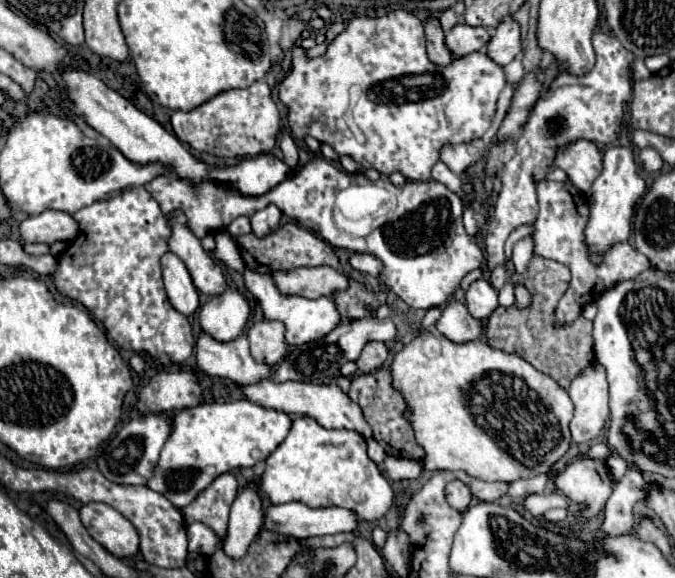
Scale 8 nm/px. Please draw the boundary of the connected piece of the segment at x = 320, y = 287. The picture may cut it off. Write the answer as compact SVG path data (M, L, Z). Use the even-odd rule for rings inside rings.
M299 267L293 271L275 271L273 279L281 293L307 299L329 297L349 287L349 277L333 267Z

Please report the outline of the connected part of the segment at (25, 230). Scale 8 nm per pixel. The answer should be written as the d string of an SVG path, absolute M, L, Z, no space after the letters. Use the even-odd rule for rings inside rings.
M47 209L37 217L27 217L21 223L21 237L25 243L55 243L55 241L71 241L79 233L79 225L73 215L65 211Z

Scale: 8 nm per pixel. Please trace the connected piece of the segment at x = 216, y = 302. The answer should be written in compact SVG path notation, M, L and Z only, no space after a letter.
M227 289L221 295L211 297L201 307L199 325L215 341L227 343L237 339L243 333L249 313L251 313L251 307L247 299L239 291Z

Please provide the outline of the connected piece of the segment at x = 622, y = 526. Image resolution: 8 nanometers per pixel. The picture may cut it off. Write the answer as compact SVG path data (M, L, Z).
M623 477L615 483L615 489L605 505L603 531L607 535L623 535L635 529L633 505L647 495L647 485L643 477Z

